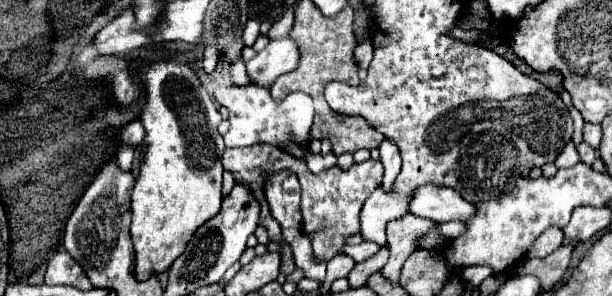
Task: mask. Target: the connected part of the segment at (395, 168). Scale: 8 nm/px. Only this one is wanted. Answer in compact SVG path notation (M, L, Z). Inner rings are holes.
M388 137L380 143L378 151L380 151L380 161L384 165L384 181L382 181L382 185L384 185L386 191L390 191L390 187L394 183L394 177L400 171L400 151L398 151L398 145Z

